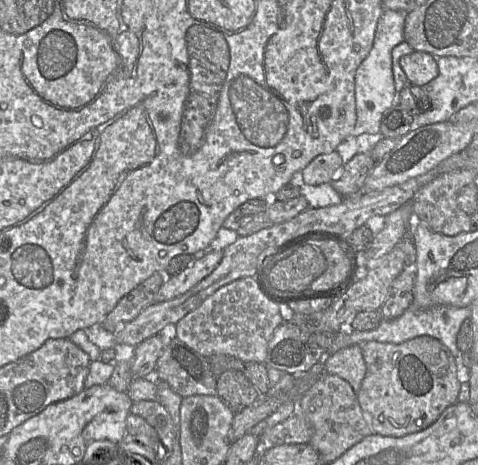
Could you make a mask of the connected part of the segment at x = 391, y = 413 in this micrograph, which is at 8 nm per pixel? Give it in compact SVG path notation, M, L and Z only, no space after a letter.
M418 336L400 344L366 342L361 345L366 374L356 393L363 413L371 417L373 431L381 436L403 437L431 426L449 406L458 402L461 383L457 376L455 358L439 340Z

